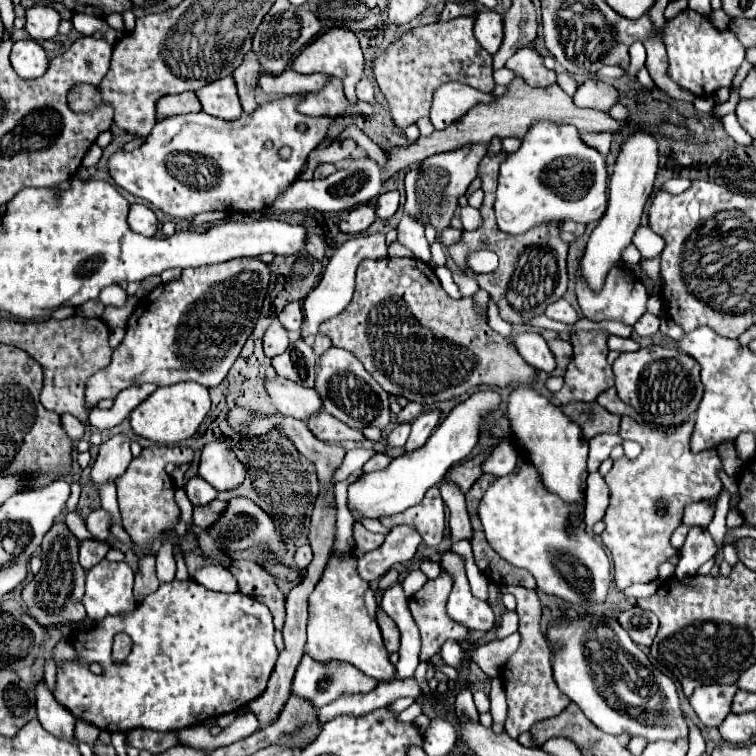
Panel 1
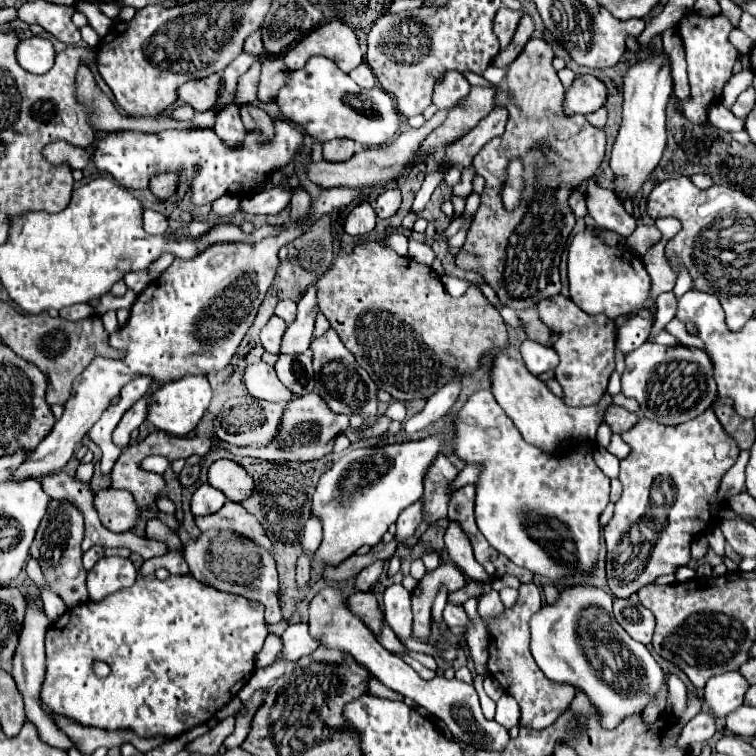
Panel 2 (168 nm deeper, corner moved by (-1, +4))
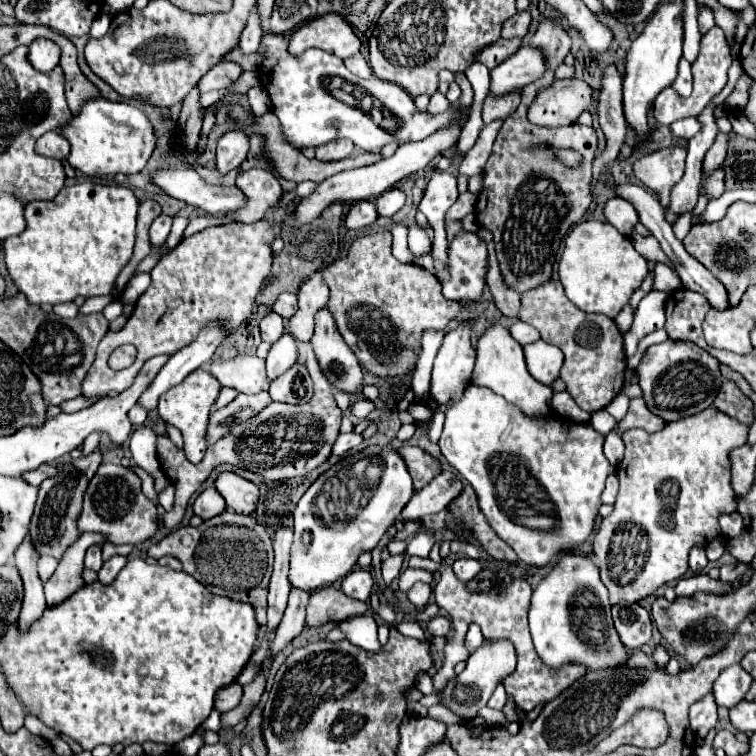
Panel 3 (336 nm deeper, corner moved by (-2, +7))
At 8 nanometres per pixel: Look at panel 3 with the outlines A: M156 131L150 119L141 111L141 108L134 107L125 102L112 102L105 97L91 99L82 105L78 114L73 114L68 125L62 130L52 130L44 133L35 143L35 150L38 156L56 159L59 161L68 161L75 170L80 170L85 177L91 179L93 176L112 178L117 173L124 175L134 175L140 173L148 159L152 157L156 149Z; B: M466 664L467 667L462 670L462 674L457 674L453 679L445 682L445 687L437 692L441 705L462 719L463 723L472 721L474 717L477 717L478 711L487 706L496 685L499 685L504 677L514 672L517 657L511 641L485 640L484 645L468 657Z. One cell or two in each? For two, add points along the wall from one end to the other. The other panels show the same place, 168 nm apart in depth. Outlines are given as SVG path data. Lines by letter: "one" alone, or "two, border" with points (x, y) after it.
A: two, border (60, 131), (60, 134), (70, 146), (67, 159)
B: one

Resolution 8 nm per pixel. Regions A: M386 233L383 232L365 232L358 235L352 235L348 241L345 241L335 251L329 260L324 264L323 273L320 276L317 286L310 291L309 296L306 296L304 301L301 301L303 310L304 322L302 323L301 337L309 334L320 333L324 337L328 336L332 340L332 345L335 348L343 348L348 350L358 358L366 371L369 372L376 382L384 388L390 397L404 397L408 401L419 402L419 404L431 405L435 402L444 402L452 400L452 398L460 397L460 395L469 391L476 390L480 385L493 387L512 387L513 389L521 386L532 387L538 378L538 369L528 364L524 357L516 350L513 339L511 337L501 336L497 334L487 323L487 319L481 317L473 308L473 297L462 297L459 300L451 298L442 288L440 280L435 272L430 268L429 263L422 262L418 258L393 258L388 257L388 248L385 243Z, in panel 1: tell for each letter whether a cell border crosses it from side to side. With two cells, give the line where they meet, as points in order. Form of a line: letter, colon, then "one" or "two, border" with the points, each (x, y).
A: two, border (387, 257), (369, 258), (356, 267), (351, 299), (337, 314), (321, 323), (319, 332)

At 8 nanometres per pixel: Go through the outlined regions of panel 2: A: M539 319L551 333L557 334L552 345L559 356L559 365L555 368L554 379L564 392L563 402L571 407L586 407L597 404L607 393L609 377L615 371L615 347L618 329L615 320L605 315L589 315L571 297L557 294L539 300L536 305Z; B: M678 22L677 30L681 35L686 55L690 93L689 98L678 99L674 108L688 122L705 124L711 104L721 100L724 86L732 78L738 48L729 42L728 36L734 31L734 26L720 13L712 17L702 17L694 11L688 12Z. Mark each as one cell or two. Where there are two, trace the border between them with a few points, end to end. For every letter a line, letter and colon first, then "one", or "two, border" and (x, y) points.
A: one
B: one

